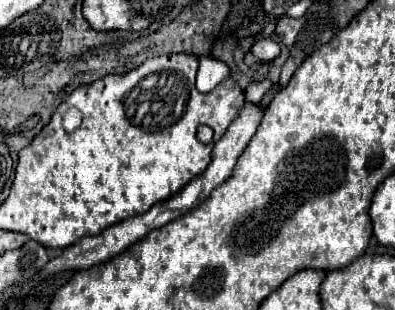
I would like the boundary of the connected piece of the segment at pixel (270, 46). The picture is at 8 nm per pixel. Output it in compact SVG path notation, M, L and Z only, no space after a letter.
M258 40L252 46L250 52L254 54L254 58L258 62L268 62L268 60L274 60L280 54L280 48L278 48L278 44L274 40Z

